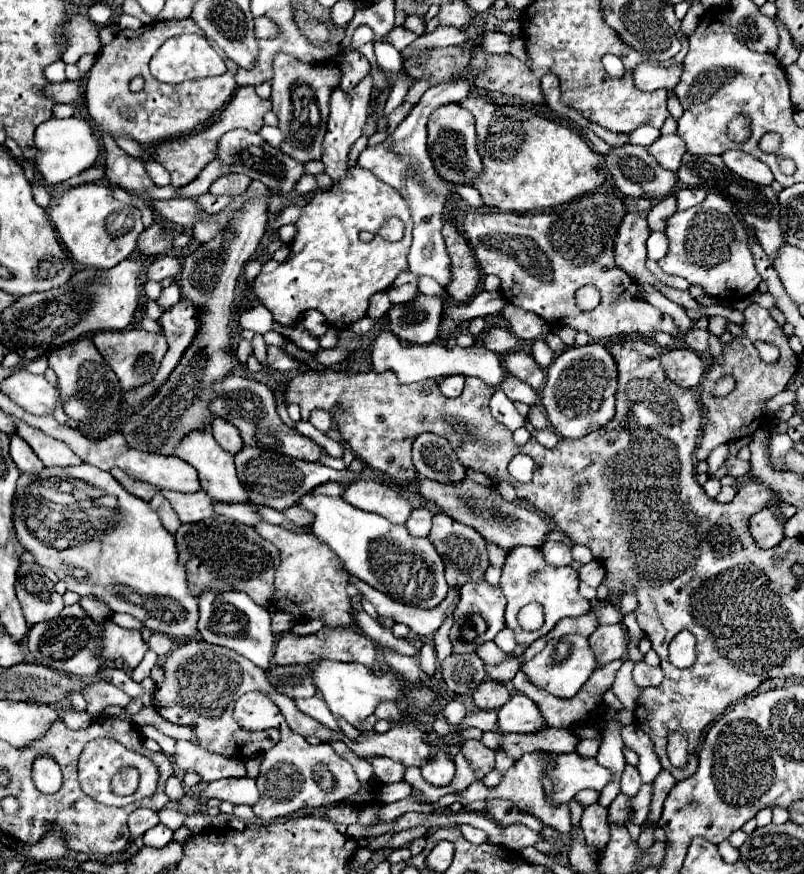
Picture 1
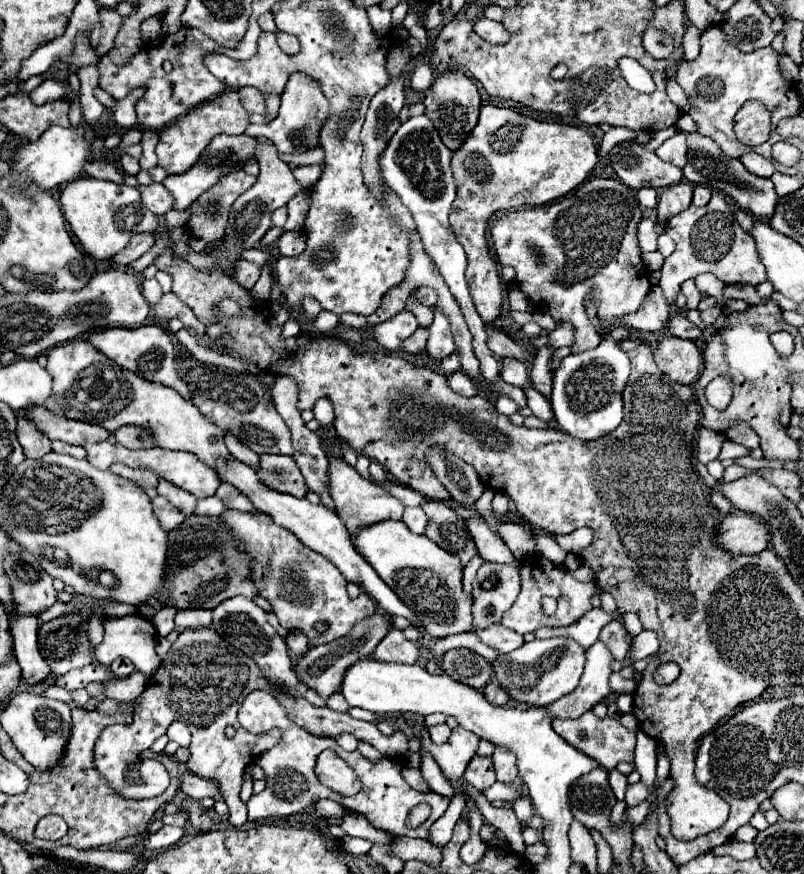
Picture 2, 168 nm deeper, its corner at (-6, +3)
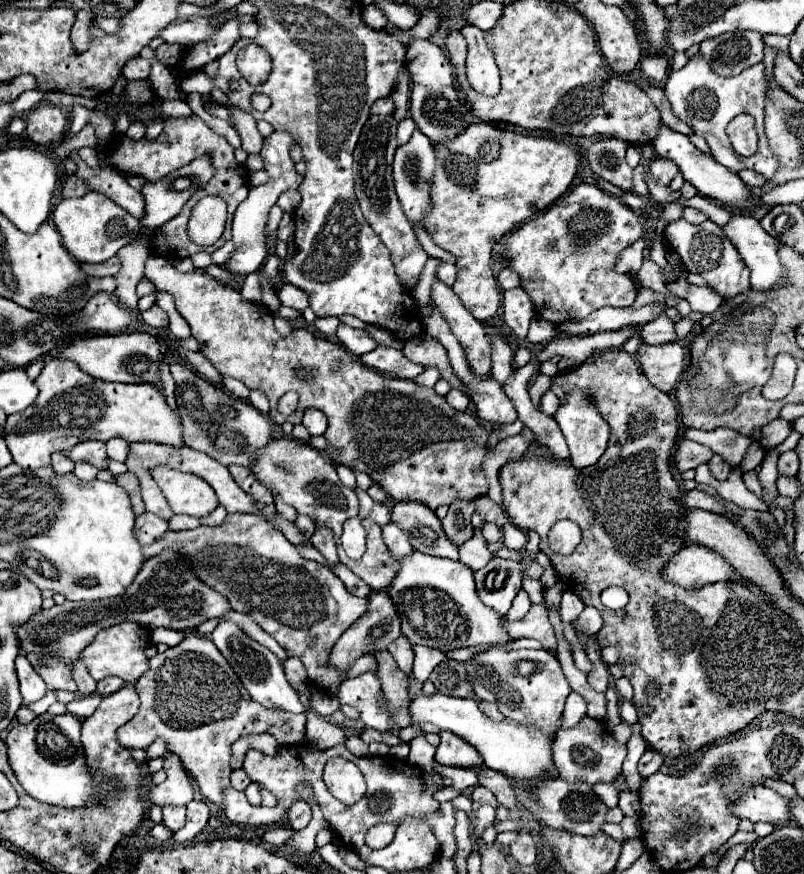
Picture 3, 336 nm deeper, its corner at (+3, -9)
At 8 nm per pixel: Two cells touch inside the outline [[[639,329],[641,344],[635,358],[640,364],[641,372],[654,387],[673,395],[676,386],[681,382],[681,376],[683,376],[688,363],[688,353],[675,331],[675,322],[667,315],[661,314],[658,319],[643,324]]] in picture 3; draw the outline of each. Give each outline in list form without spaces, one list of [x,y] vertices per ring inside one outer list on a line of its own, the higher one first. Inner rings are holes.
[[[661,314],[658,319],[647,322],[640,329],[640,341],[649,345],[681,342],[675,331],[675,322],[667,315]]]
[[[641,342],[638,349],[635,358],[649,383],[673,395],[688,363],[688,353],[682,343],[649,345]]]

